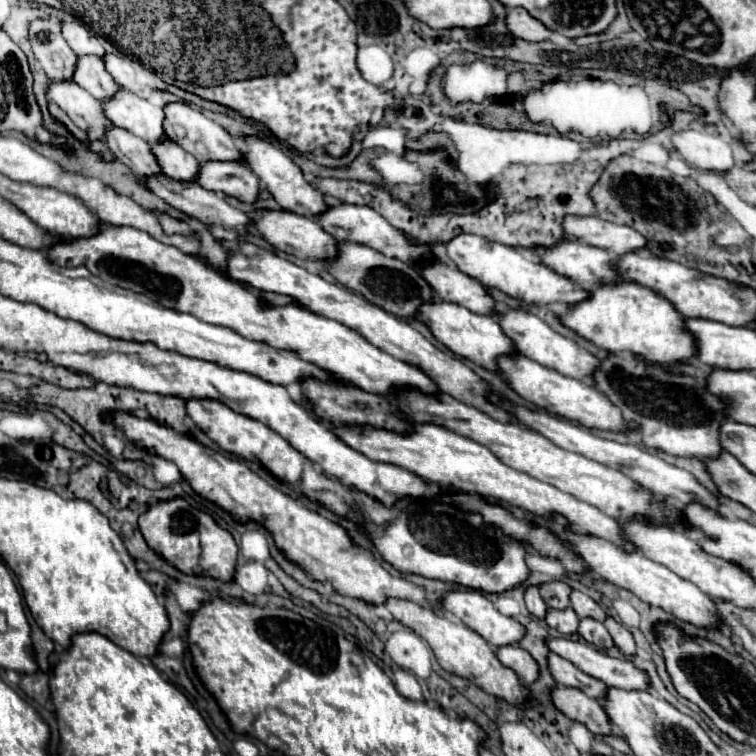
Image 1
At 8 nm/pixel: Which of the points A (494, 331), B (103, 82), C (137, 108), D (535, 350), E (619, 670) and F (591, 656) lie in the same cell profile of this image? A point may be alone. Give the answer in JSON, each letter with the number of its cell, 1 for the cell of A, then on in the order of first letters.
{"A":1,"B":2,"C":3,"D":4,"E":5,"F":5}

